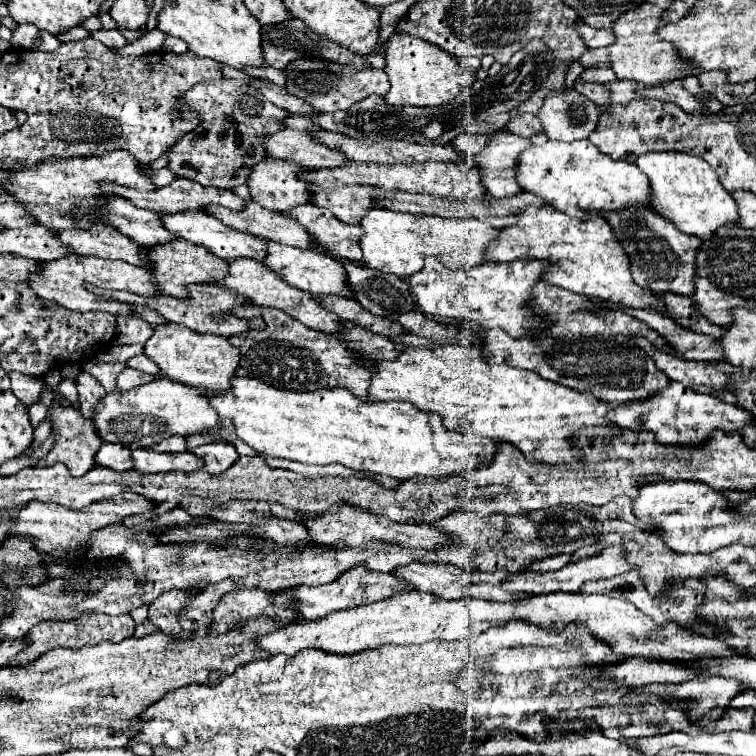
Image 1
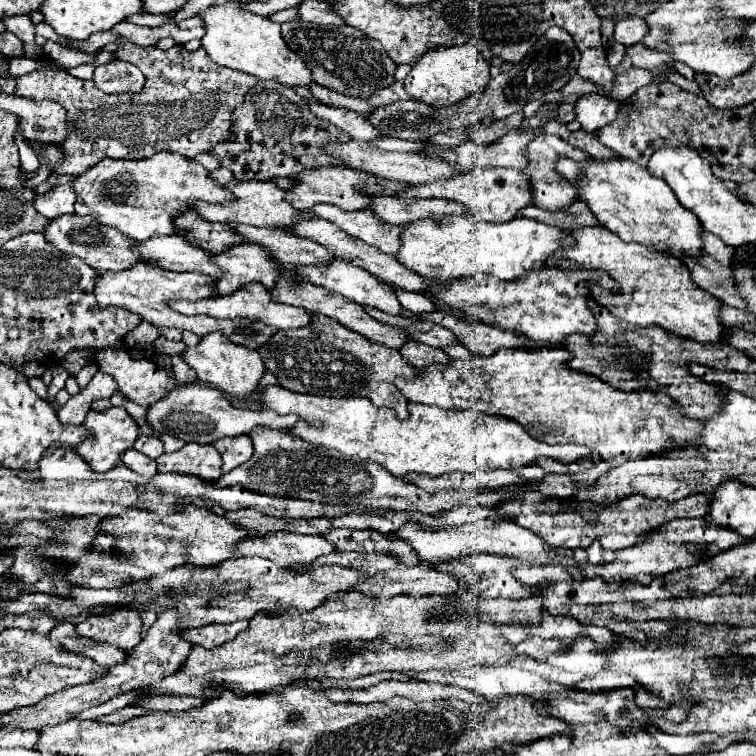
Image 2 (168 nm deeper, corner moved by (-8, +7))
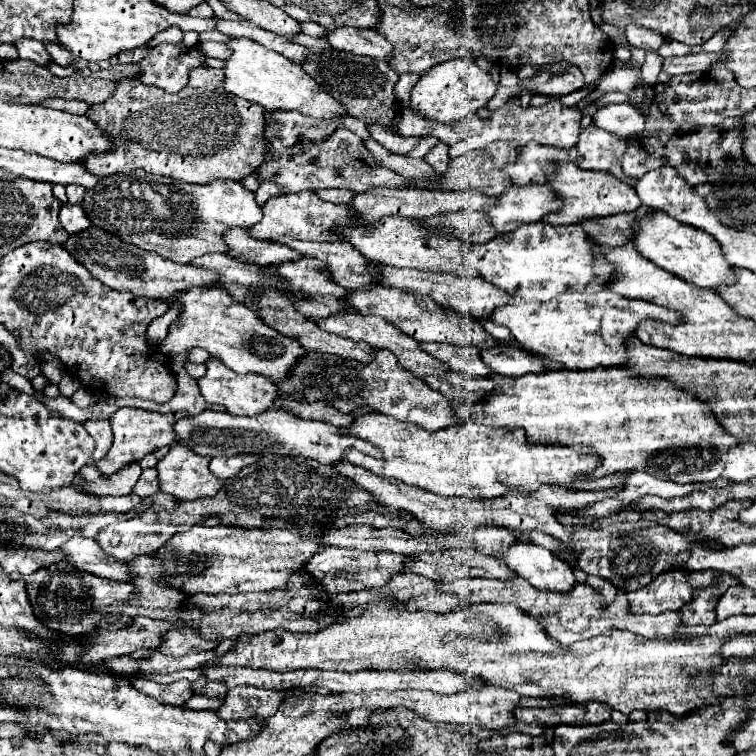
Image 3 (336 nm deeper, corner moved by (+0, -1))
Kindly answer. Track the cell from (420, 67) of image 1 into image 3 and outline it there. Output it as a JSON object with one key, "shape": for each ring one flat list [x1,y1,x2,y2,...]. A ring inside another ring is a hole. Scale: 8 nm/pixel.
{"shape":[[452,58,448,62,434,66,420,78,420,82,412,90,412,108,420,110,430,120,450,124,470,114,476,114,478,108,486,106,494,94,496,94,496,82,486,70,478,68,468,58]]}

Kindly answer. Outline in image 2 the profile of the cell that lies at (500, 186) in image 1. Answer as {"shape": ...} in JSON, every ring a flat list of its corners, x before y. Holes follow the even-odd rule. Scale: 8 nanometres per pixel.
{"shape":[[538,134,534,140,530,140,530,146,526,148,526,158,528,158,528,166,522,170,528,178,530,178,530,186,532,186,532,194,534,194,534,204,546,210,560,210,566,208,570,202,576,200,576,190,574,186,570,186,566,180,560,178,560,174,554,168,556,156,558,154,566,154,574,160,586,160,590,158,586,152,572,148,566,140,562,140,560,136,554,134]]}

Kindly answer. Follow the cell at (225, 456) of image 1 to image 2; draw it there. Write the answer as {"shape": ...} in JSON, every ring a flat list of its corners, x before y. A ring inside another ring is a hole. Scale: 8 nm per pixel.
{"shape":[[238,436,238,438,220,438,218,442,214,442,214,448,222,454,222,472,230,472,236,466,244,464,250,460,252,456,252,440,248,436]]}

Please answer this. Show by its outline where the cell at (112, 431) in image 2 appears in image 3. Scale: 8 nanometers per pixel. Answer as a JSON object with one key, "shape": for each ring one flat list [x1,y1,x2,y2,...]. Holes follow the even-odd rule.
{"shape":[[120,408,110,418,110,426,114,432,114,444,108,456,102,462,96,462,96,468,108,476,132,462,140,462,146,454,152,454,154,450,162,446,172,446,174,442,178,442,178,436,174,434,174,422,186,416,188,414,182,414,182,412,158,414,158,412,146,412,146,410,136,410,136,408]]}

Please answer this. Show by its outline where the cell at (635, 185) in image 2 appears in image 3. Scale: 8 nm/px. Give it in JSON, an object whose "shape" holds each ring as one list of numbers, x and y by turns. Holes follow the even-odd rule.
{"shape":[[656,210,656,214,650,214,650,218,644,218,634,226,634,244,644,258,698,288,714,290,718,286,734,284,734,266,726,262,718,240,698,228,676,222,662,210]]}

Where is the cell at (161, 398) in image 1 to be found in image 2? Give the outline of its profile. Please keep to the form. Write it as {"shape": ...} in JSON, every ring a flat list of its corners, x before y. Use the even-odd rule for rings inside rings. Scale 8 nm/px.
{"shape":[[202,382,176,384,164,398,150,404,148,412,146,412,146,422,150,424,150,428,158,436,170,434,170,436,182,438,186,442,196,442,196,444,212,444,224,436,248,434,256,424,286,430,296,420,298,420,298,416,294,416,294,414,278,416,276,412,272,412,268,408,260,408,260,410,234,408,218,388,212,388,208,384,202,384]]}

